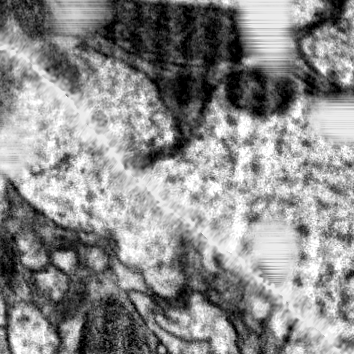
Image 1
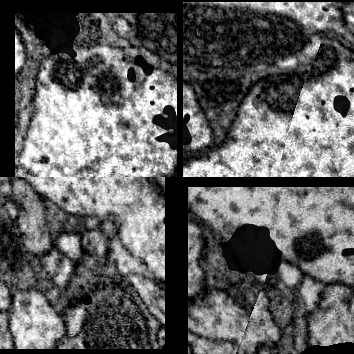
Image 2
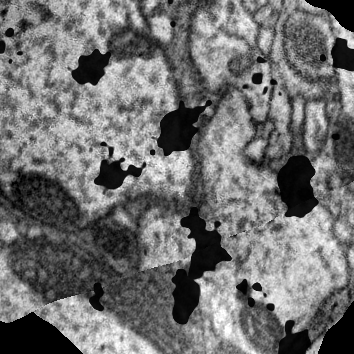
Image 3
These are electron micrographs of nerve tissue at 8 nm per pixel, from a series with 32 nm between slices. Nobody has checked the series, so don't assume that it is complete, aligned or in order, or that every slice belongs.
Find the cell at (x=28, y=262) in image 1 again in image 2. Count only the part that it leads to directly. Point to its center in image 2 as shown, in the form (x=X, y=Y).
(x=32, y=223)

